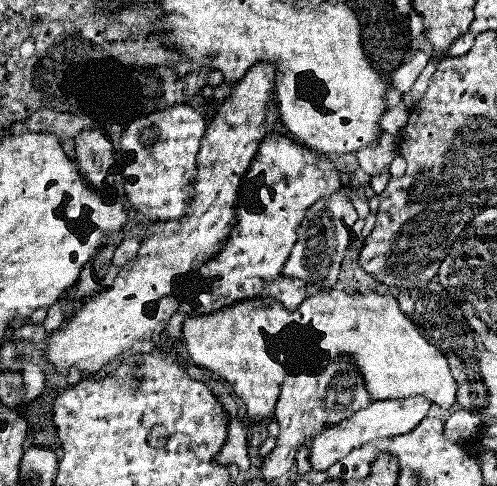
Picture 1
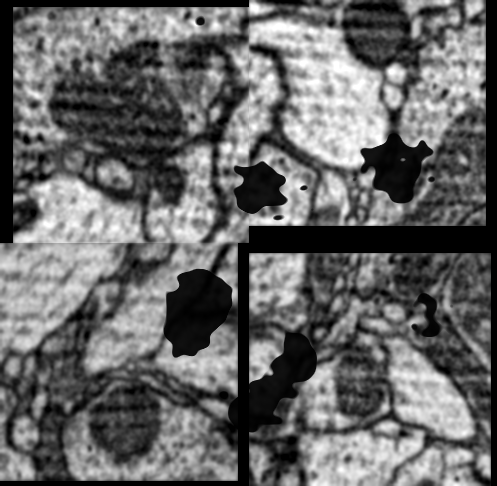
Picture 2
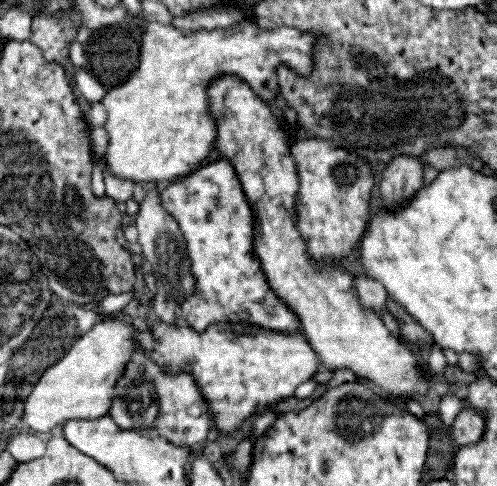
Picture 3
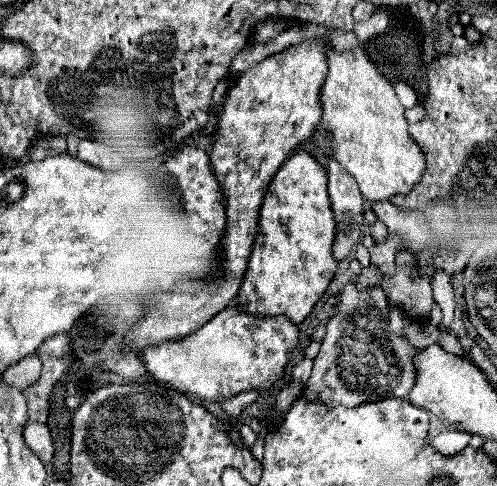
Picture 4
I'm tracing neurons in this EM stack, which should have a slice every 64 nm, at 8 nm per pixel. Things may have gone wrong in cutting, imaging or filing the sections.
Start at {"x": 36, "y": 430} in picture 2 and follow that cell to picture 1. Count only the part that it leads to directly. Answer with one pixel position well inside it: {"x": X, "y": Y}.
{"x": 9, "y": 386}

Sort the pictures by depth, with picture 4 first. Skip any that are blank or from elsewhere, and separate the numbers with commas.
4, 2, 3, 1

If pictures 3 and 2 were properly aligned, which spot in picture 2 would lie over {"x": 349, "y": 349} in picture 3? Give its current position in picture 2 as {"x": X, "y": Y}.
{"x": 127, "y": 346}

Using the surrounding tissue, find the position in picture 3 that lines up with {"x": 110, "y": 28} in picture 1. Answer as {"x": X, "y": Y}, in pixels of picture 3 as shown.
{"x": 394, "y": 63}

